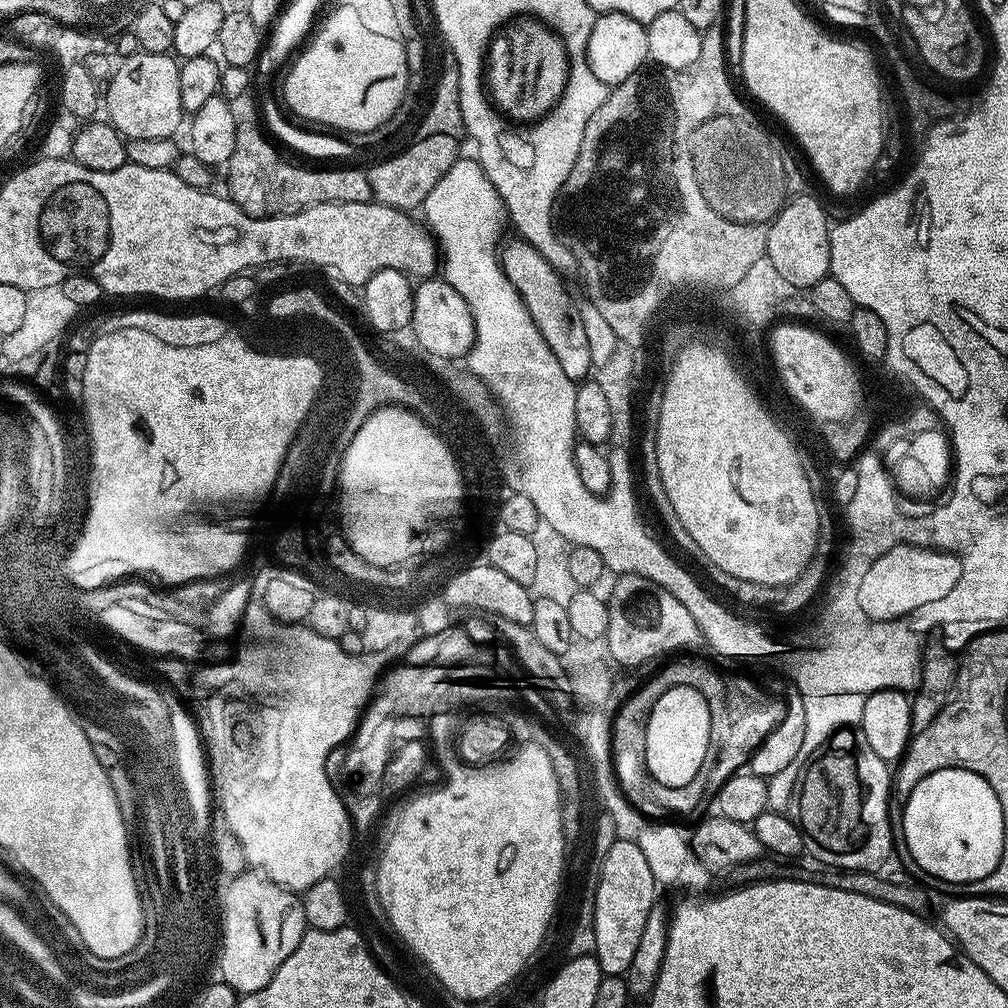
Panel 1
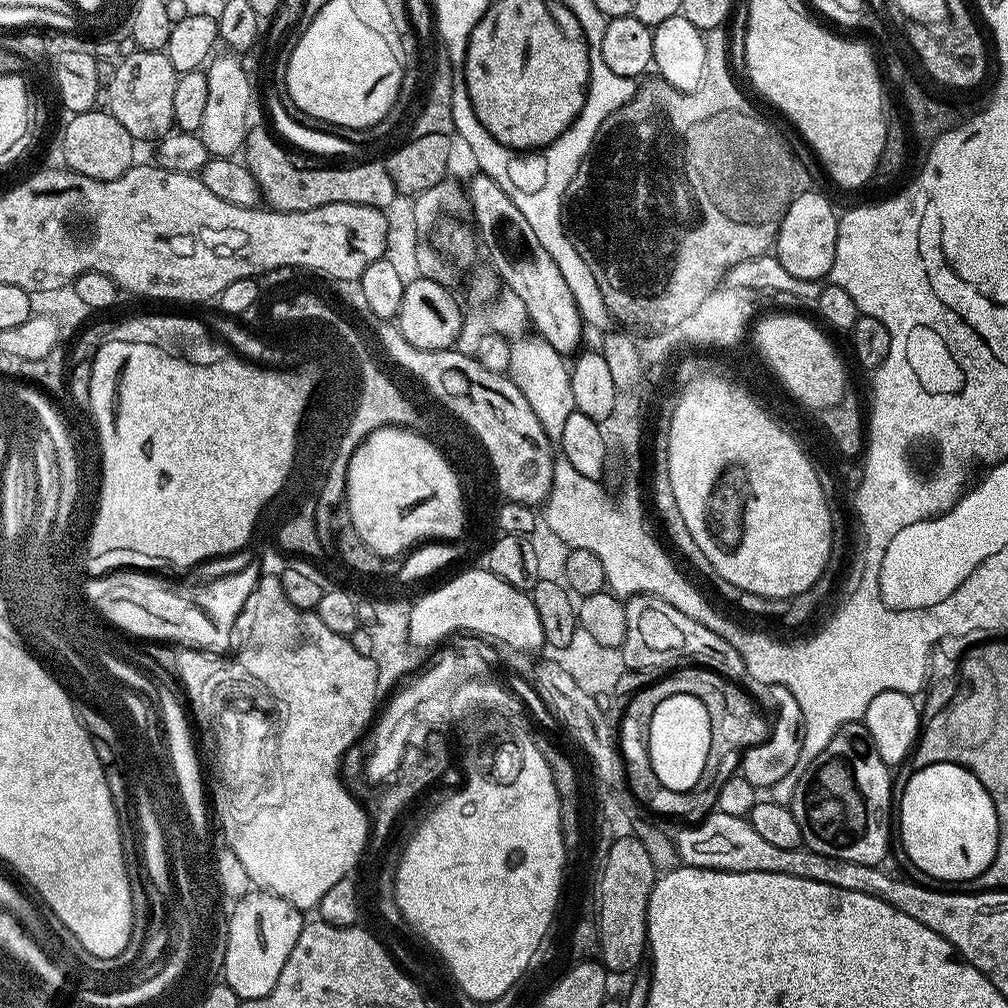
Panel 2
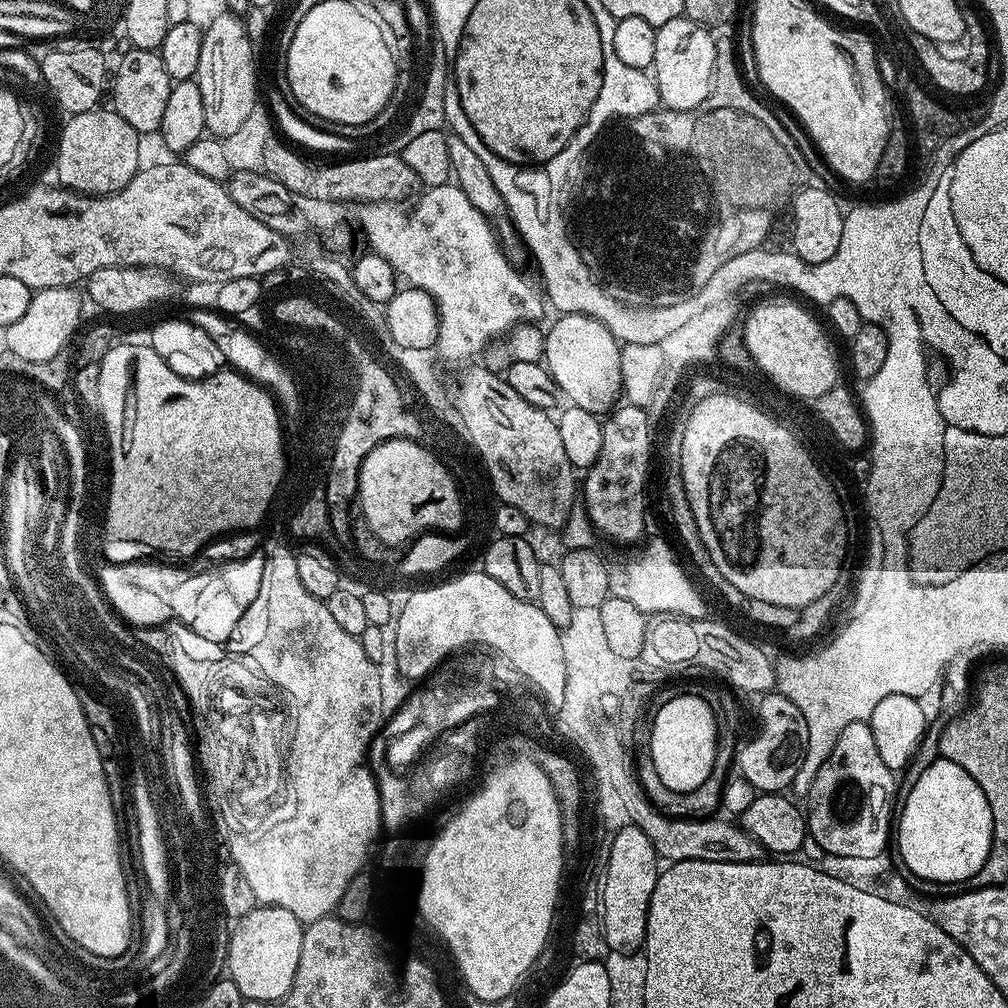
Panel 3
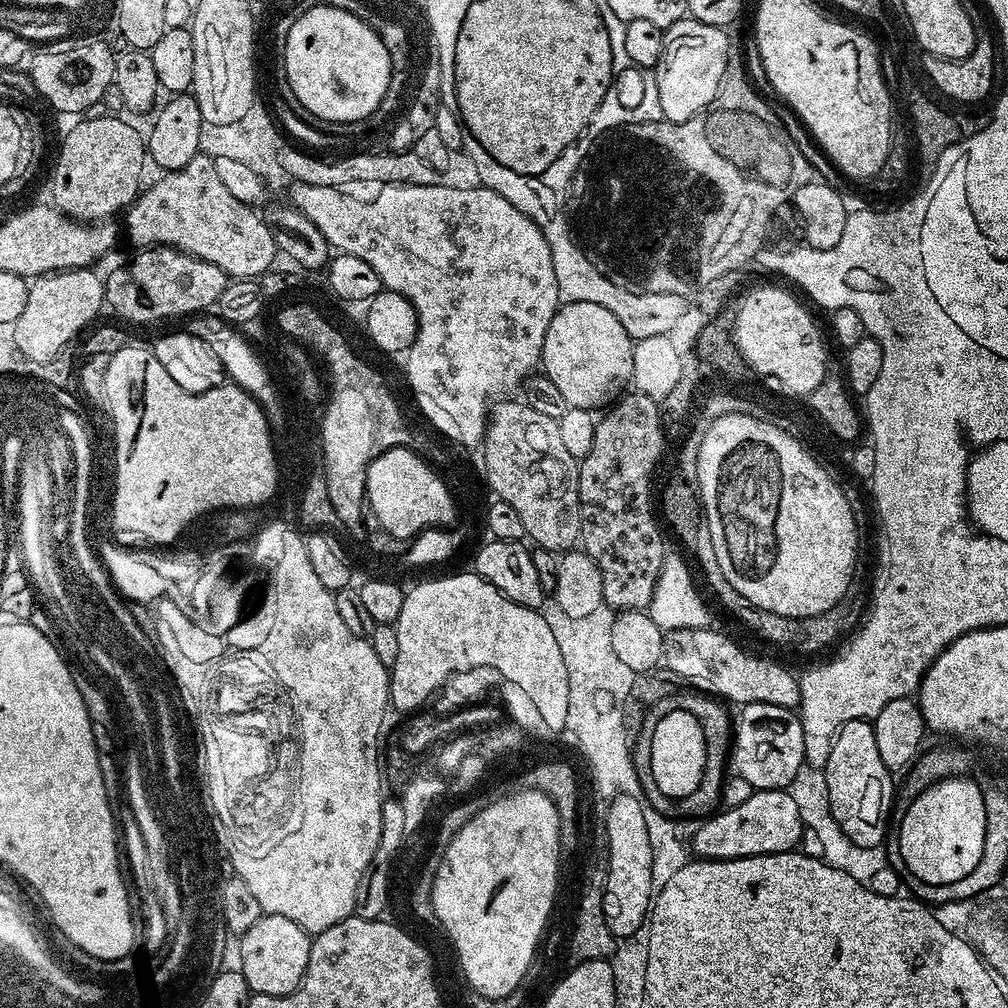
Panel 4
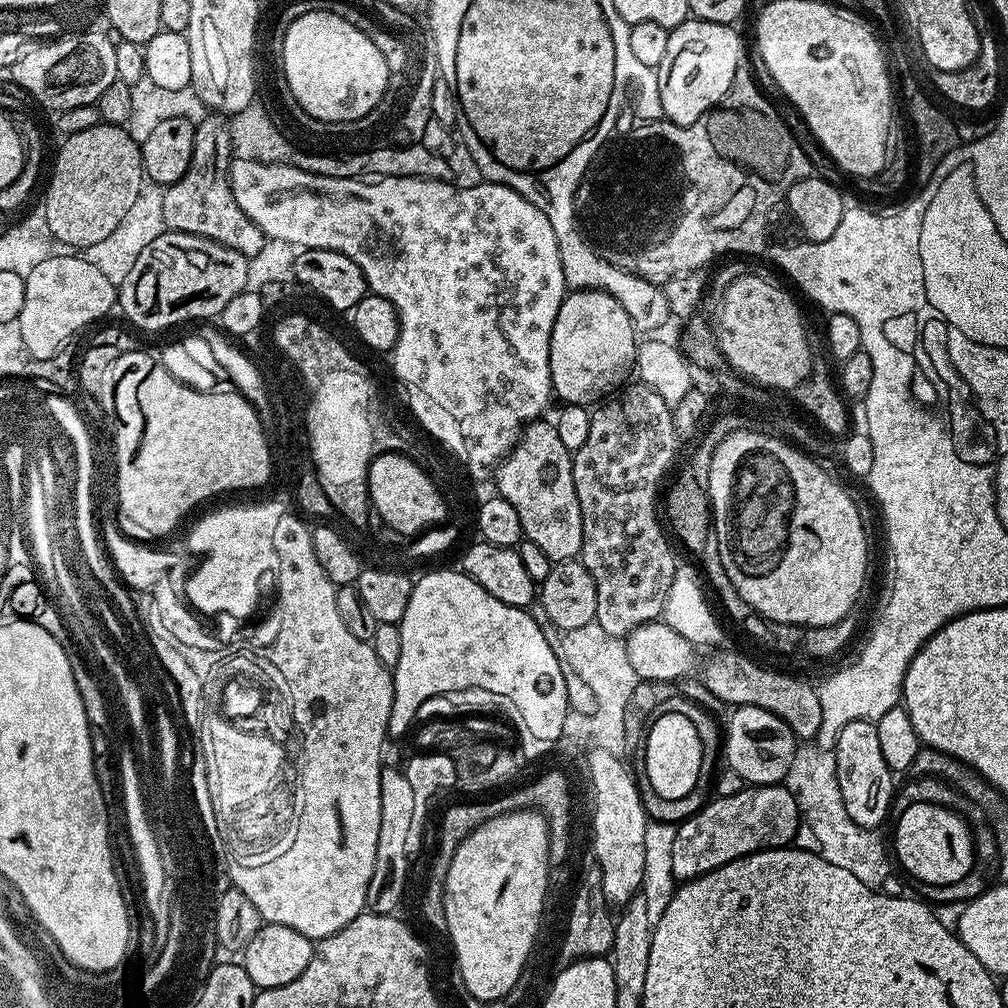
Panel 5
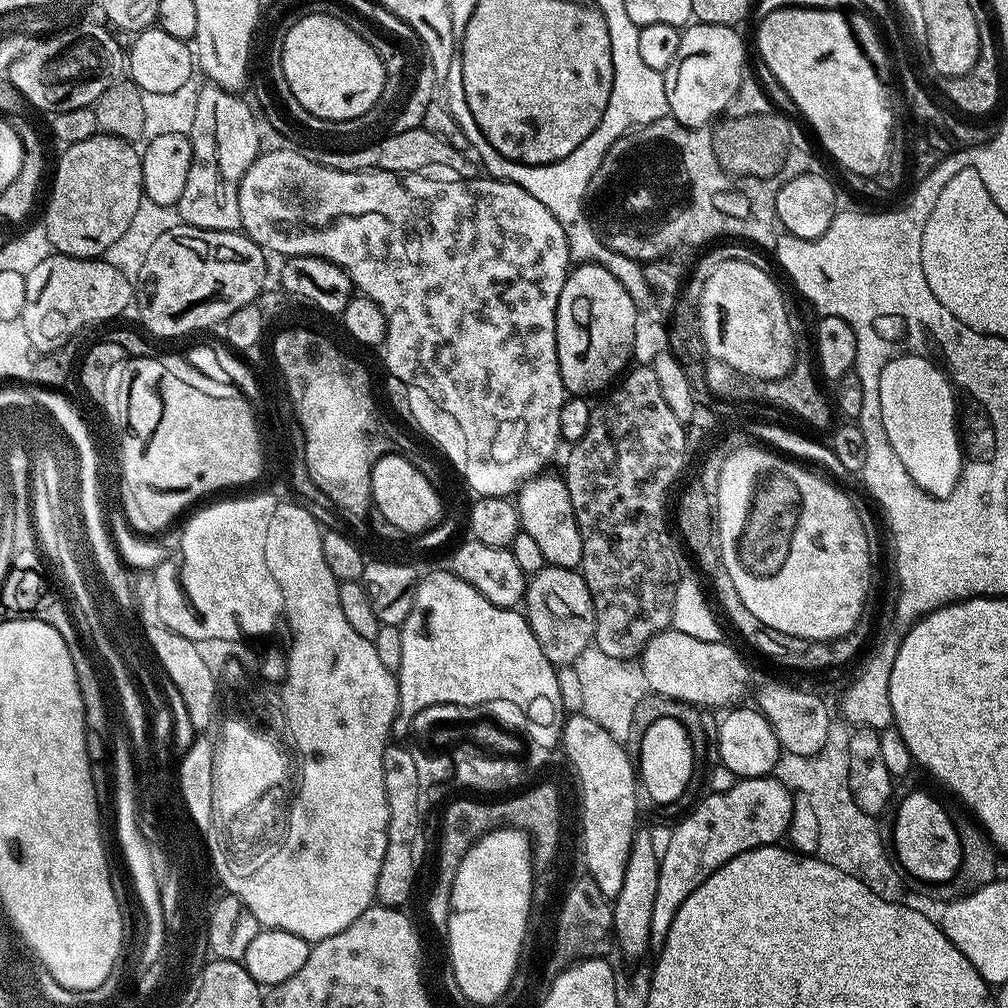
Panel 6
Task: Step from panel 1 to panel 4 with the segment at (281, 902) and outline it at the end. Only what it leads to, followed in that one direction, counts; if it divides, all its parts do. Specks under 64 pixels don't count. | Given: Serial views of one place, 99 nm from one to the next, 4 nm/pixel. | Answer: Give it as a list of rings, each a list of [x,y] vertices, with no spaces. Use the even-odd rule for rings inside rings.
[[[262,914],[250,930],[239,937],[240,964],[238,970],[246,978],[249,989],[261,996],[285,996],[300,985],[310,958],[312,941],[302,926],[290,918]]]

